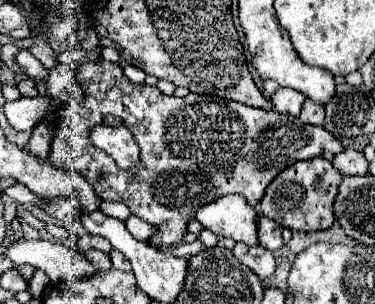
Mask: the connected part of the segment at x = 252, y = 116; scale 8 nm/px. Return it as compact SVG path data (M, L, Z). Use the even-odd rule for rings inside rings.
M103 58L81 64L75 70L75 76L79 86L83 88L85 100L69 102L57 112L49 162L53 162L53 166L57 166L63 172L81 174L93 186L95 194L101 200L123 202L131 210L131 214L155 226L157 232L149 238L149 244L155 248L181 244L183 236L187 234L187 224L191 218L195 218L195 210L199 206L209 204L227 194L241 194L245 196L249 206L255 206L263 198L263 192L269 186L269 182L273 182L273 178L293 162L321 156L325 150L333 154L339 154L343 150L341 142L333 134L329 134L323 126L303 124L299 122L299 118L289 114L285 116L275 110L259 110L233 100L211 98L207 94L187 94L185 98L165 96L155 86L129 82L117 64ZM109 114L121 118L121 122L129 128L141 150L137 166L129 170L121 170L113 158L99 148L95 148L89 140L91 128L101 124L103 118Z

